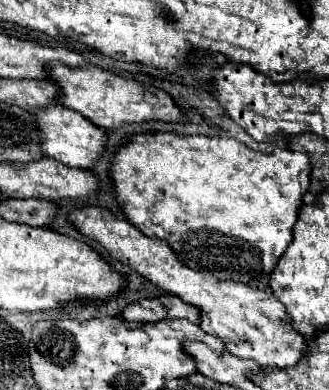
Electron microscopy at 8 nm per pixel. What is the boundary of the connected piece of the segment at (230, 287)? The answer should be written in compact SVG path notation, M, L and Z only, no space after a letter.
M83 207L71 211L73 225L87 237L99 241L115 259L131 265L137 273L149 279L163 291L179 295L185 303L197 305L203 311L201 329L217 335L227 343L227 351L241 359L253 359L261 367L289 369L305 361L309 355L307 339L291 327L291 317L269 289L249 289L243 283L211 279L211 275L195 273L177 261L175 253L161 239L153 239L135 229L127 219L103 211L99 207Z

